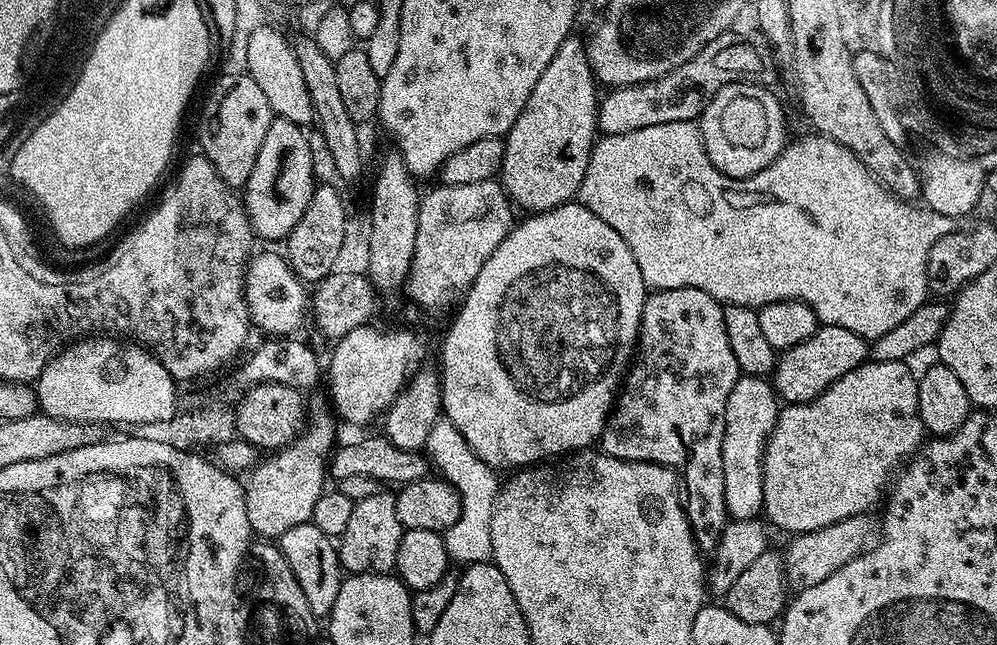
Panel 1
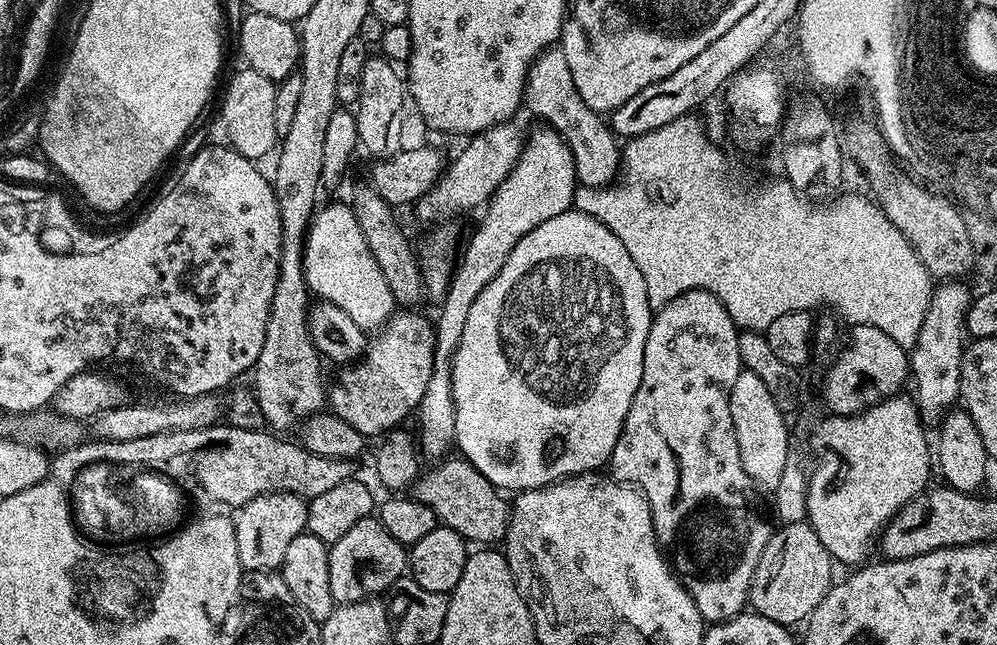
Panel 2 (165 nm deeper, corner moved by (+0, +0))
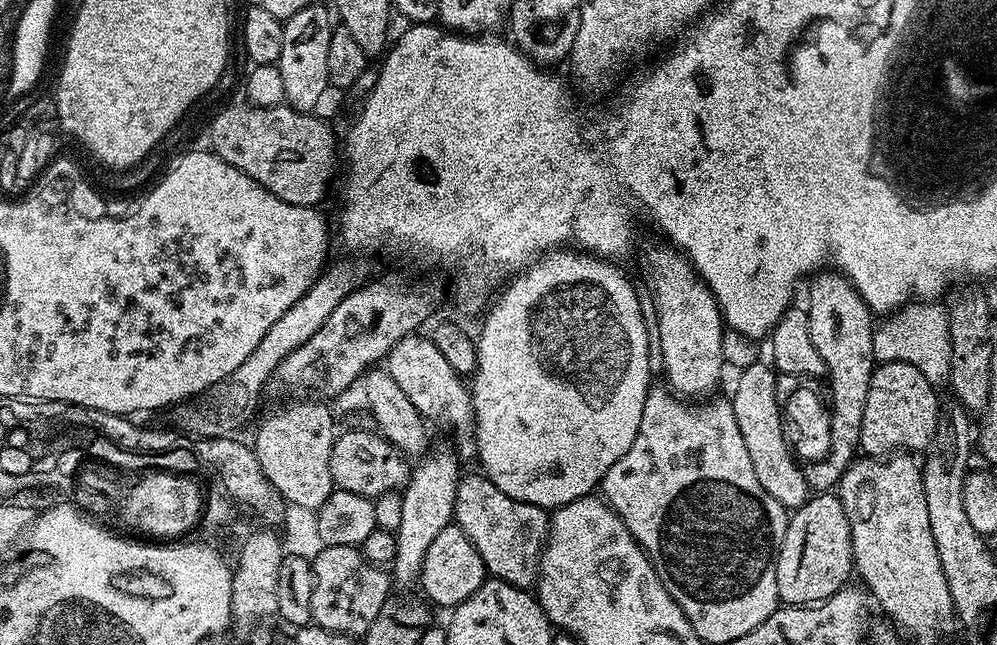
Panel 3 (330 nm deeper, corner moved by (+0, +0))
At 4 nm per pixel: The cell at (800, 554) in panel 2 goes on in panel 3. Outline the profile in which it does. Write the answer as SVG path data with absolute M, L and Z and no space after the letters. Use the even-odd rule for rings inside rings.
M831 491L809 495L808 501L789 515L786 534L776 555L776 581L781 601L785 605L818 604L834 595L839 588L845 587L849 583L848 575L853 575L853 572L850 522L839 495Z

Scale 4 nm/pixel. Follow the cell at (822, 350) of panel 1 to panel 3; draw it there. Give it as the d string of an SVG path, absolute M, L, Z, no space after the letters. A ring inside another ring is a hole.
M910 362L877 363L870 378L870 394L866 394L866 408L862 410L862 434L860 435L859 451L872 458L884 458L897 450L927 449L932 443L942 401L936 397L937 389L918 370L918 366L910 366Z

